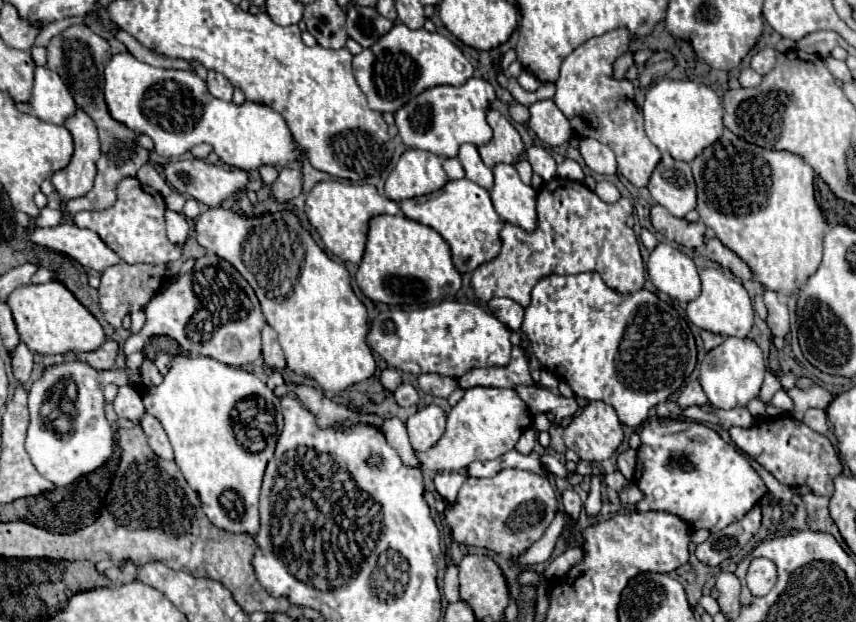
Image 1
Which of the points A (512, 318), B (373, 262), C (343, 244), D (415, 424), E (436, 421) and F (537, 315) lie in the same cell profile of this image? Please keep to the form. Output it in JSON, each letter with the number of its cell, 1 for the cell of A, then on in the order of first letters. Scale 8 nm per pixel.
{"A":1,"B":2,"C":3,"D":4,"E":4,"F":5}

